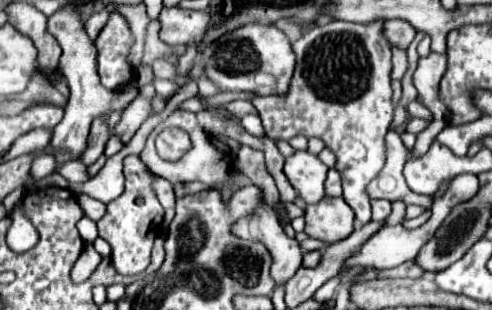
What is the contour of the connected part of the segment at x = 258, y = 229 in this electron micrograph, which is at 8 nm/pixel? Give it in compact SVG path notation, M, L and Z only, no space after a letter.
M263 205L253 215L239 219L239 223L235 223L233 227L233 233L241 239L261 241L269 249L273 257L271 275L275 283L289 281L301 267L301 247L295 239L289 239L285 235L285 231L279 225L277 213L271 207Z

